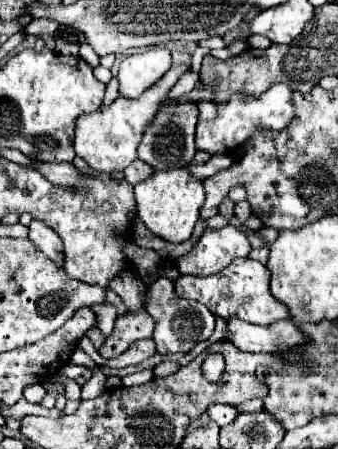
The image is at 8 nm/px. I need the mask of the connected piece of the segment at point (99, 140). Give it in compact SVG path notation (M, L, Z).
M185 63L173 65L155 85L145 89L141 97L137 97L137 99L117 97L109 107L81 115L77 119L77 125L75 125L77 155L95 171L101 171L101 173L123 171L133 159L137 159L137 147L139 147L139 141L141 141L145 127L153 121L157 109L167 99L171 87L187 71L189 71L189 65L185 65Z

